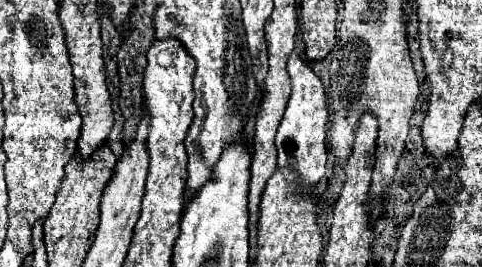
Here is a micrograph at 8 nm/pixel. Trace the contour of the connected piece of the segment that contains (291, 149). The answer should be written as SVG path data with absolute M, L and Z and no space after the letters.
M291 53L287 71L291 75L291 97L285 109L285 115L279 123L275 147L277 147L277 165L279 167L293 167L299 171L305 185L313 185L321 181L327 173L327 147L325 147L325 135L327 135L327 123L329 123L329 105L327 95L323 89L321 79L313 73L309 63L301 59L297 53Z

